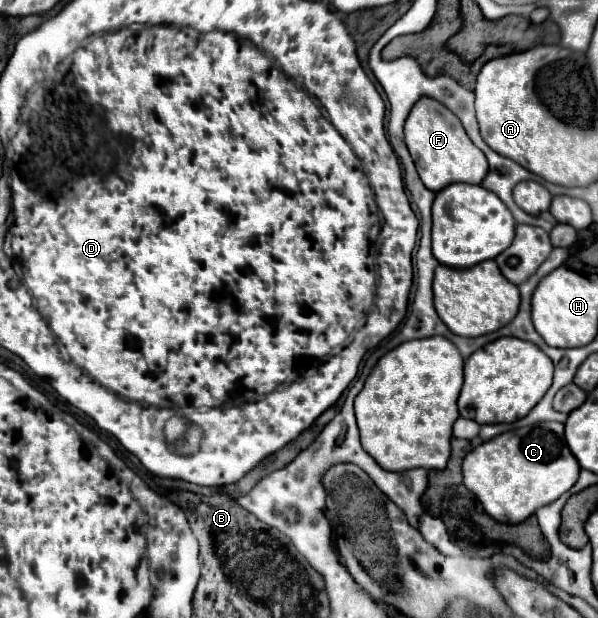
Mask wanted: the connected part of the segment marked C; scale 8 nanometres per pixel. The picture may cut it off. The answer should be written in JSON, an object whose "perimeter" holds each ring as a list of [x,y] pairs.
{"perimeter":[[[541,422],[529,428],[503,432],[477,448],[463,462],[463,484],[477,496],[485,512],[497,522],[519,524],[537,508],[555,502],[579,476],[579,462],[573,458],[561,422]]]}

